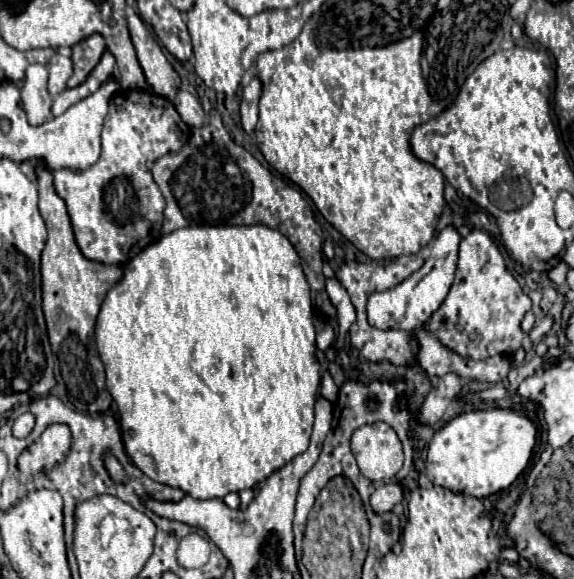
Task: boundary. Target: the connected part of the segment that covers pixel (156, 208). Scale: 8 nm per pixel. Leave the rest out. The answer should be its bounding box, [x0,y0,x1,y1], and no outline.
[53,93,191,265]

